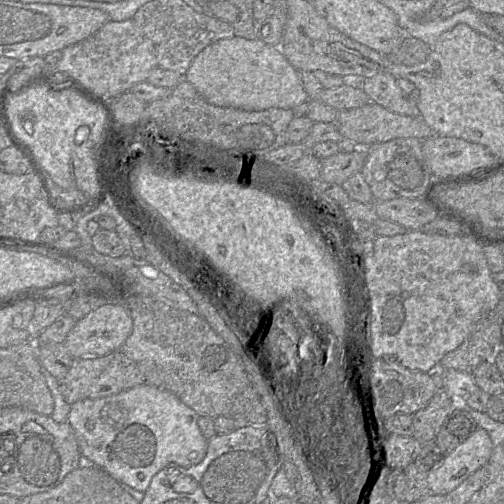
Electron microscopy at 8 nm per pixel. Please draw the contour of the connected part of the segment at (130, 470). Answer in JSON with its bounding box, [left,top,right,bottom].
[68,384,208,493]

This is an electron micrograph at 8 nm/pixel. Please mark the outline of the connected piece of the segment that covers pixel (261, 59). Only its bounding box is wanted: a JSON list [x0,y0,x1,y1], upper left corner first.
[183,36,309,111]

